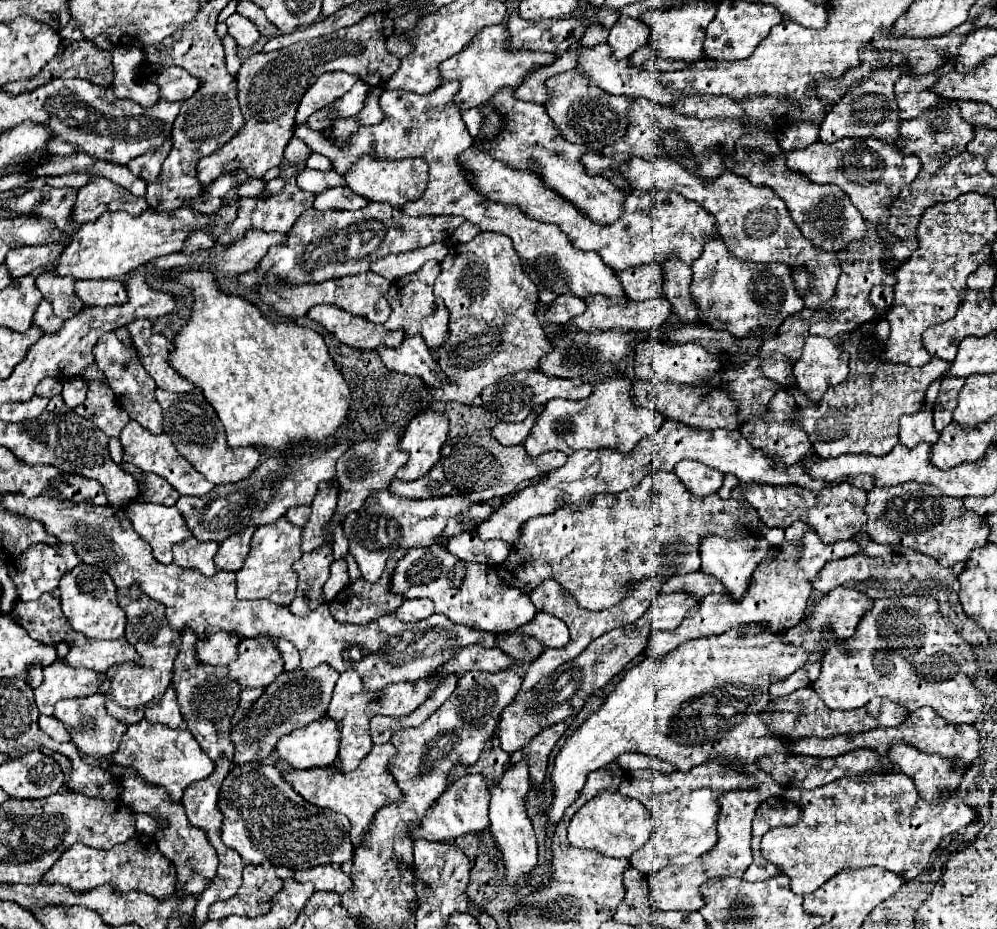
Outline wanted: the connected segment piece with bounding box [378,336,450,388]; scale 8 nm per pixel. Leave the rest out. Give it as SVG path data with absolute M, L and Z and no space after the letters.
M406 336L404 344L398 348L380 348L378 354L388 370L420 378L426 388L440 388L450 384L448 376L440 370L438 362L432 358L420 336Z

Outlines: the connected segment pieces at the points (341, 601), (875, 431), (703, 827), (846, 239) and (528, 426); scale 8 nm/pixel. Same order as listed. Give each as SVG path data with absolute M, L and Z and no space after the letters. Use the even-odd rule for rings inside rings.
M396 550L394 556L390 556L386 572L382 578L374 584L366 582L364 578L358 578L356 582L348 584L330 604L332 616L338 622L352 622L352 624L366 624L370 620L376 620L384 614L390 614L402 604L402 594L394 594L390 590L390 578L396 568L396 564L406 556L406 550Z
M874 334L864 336L860 346L854 346L850 342L840 346L850 352L850 374L838 386L828 388L820 404L802 408L802 396L798 396L798 390L792 388L800 416L804 418L802 426L808 432L812 448L814 452L818 452L818 456L884 456L898 444L898 416L924 408L924 392L928 384L942 378L950 370L952 362L930 358L928 364L918 368L886 362L882 358L882 344Z
M700 764L692 768L692 772L662 774L658 770L634 770L626 772L620 782L618 792L642 802L656 820L656 828L648 842L630 856L630 864L644 876L670 864L686 866L710 852L718 844L718 794L730 788L746 788L746 780L742 780L738 772L718 772L718 764Z
M758 132L758 136L742 136L736 144L736 162L728 164L728 168L732 172L738 172L740 176L746 176L754 186L768 186L772 188L788 206L792 220L798 224L798 228L802 230L802 234L818 248L826 248L832 252L840 252L842 248L846 248L846 244L860 240L862 236L866 236L866 220L862 218L862 214L856 210L856 206L850 202L850 198L834 184L816 184L812 180L808 180L802 172L792 172L790 168L786 168L786 160L784 160L784 152L778 148L776 144L776 136L772 132ZM750 148L762 148L766 154L774 156L770 166L764 164L754 164L748 156Z
M535 406L534 410L528 414L528 418L524 422L512 424L512 422L500 422L492 428L492 436L496 440L500 440L500 444L506 446L514 446L514 444L524 444L526 438L530 436L530 430L534 428L538 415L541 414L543 406Z

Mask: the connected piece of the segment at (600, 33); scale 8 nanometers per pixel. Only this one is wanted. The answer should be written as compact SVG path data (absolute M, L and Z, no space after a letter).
M590 28L586 32L586 36L582 36L578 46L594 46L600 42L606 42L606 30L604 28Z

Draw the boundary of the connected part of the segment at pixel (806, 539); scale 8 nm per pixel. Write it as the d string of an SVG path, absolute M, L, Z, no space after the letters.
M808 530L802 540L798 542L782 542L780 546L774 546L772 552L768 552L766 560L762 560L754 572L754 582L750 584L746 596L742 602L732 602L730 596L726 594L708 594L698 602L698 608L692 610L682 624L676 630L658 630L650 636L646 654L652 660L658 660L678 648L680 644L692 640L692 638L702 638L702 636L712 636L712 634L722 634L726 630L750 624L750 622L764 622L770 624L770 628L792 628L796 626L806 610L810 590L812 590L812 578L824 564L830 560L840 560L846 556L852 556L862 550L860 540L868 538L868 534L860 532L852 536L850 540L842 540L838 544L822 544L818 540L818 534L814 530Z

